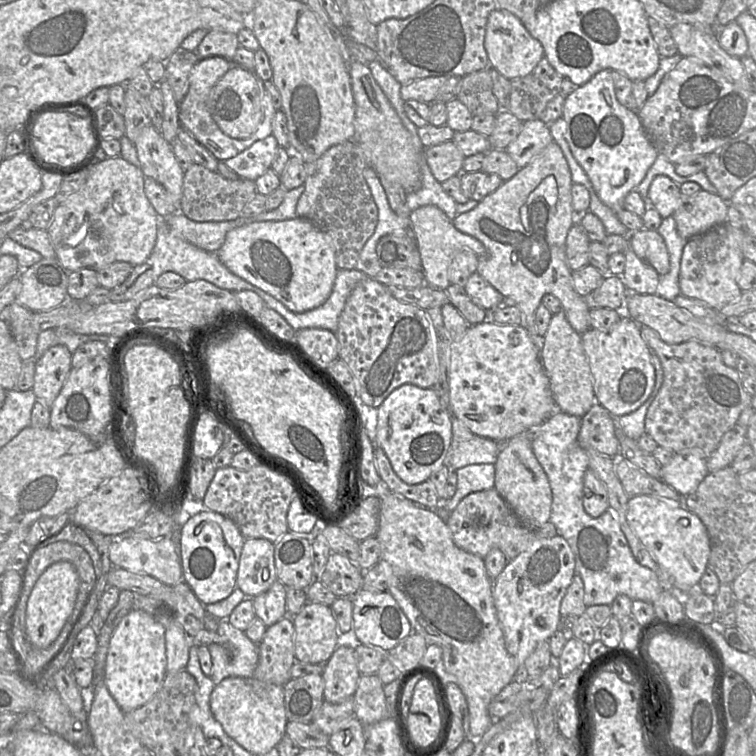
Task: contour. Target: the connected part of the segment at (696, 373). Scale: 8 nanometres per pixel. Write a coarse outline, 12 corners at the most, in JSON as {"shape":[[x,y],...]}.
{"shape":[[640,333],[663,378],[658,446],[706,458],[751,405],[721,351]]}

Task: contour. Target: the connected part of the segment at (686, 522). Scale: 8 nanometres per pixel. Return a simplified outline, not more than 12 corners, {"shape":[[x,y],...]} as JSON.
{"shape":[[631,496],[627,522],[671,577],[697,589],[710,538],[686,508]]}

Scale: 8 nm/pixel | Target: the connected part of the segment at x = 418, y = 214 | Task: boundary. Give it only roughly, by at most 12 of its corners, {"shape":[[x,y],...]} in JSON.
{"shape":[[434,205],[409,219],[426,284],[446,290],[460,251],[486,254]]}

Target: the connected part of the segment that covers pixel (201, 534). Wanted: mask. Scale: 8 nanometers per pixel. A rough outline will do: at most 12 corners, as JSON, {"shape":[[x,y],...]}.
{"shape":[[204,510],[177,519],[182,580],[203,604],[236,588],[244,536]]}

